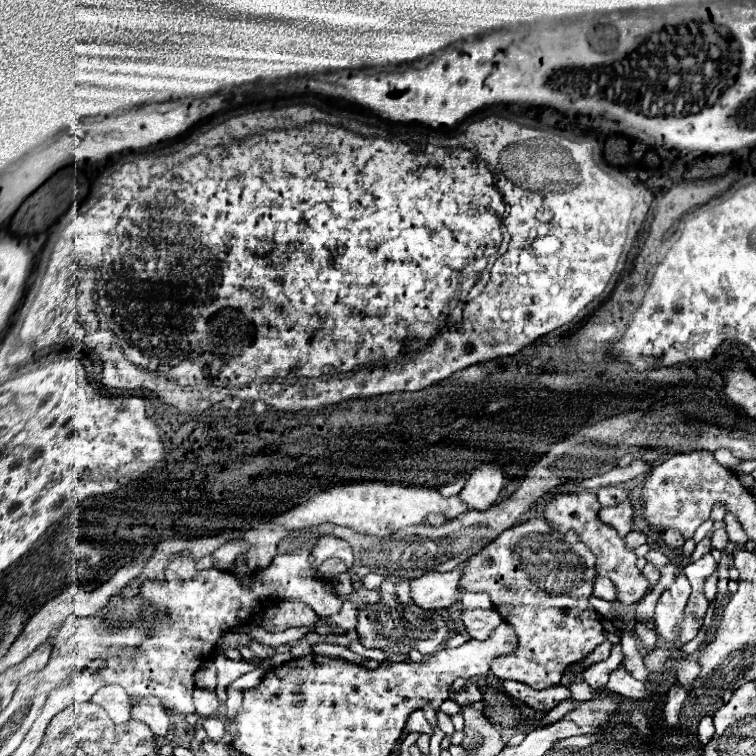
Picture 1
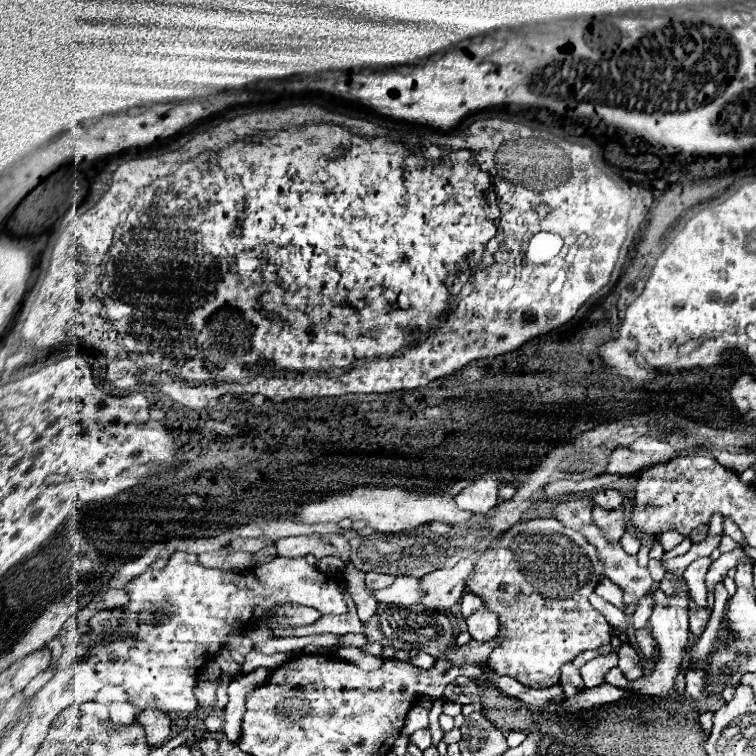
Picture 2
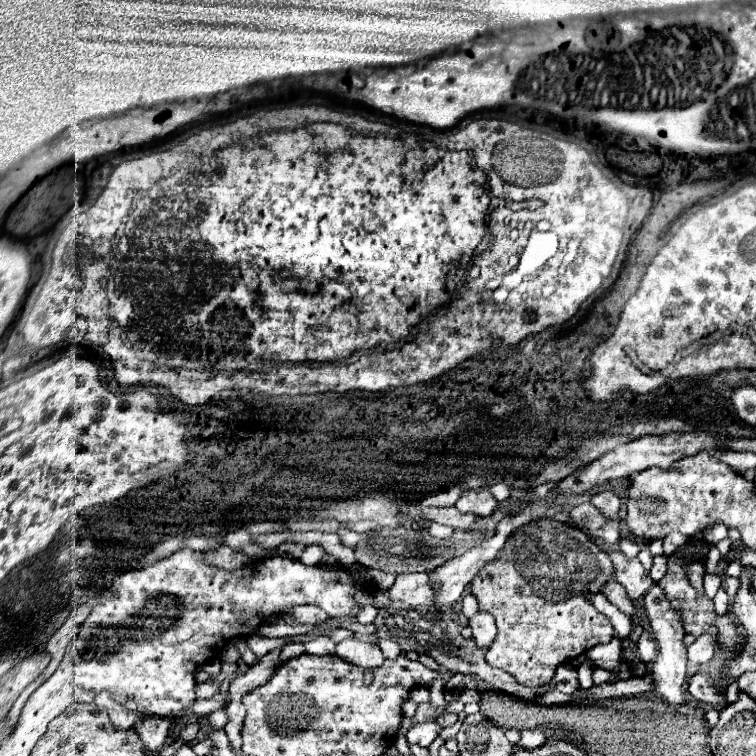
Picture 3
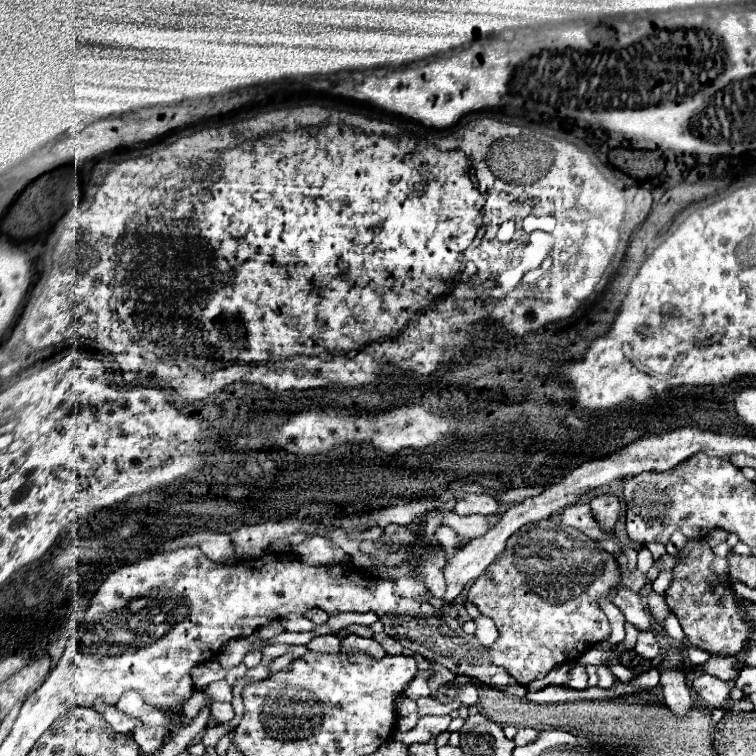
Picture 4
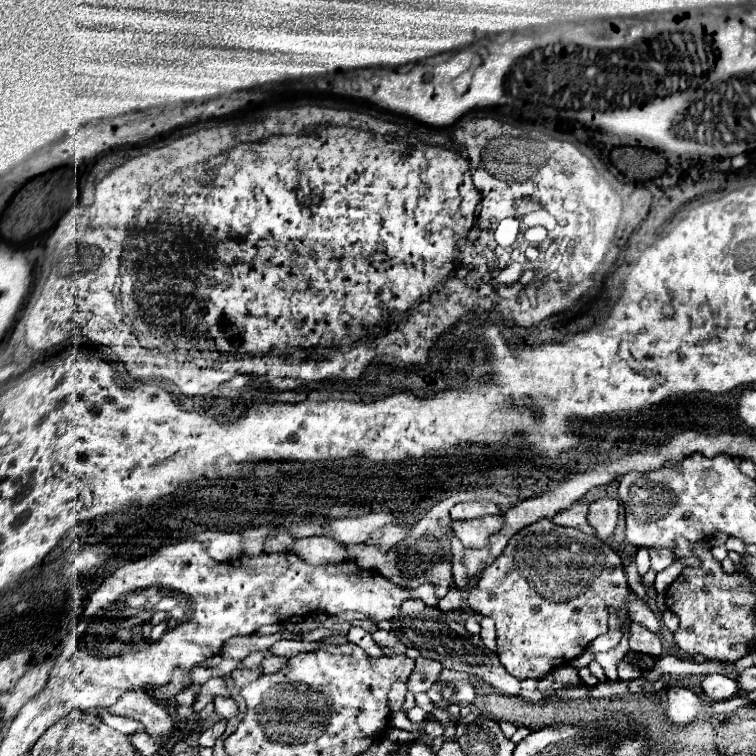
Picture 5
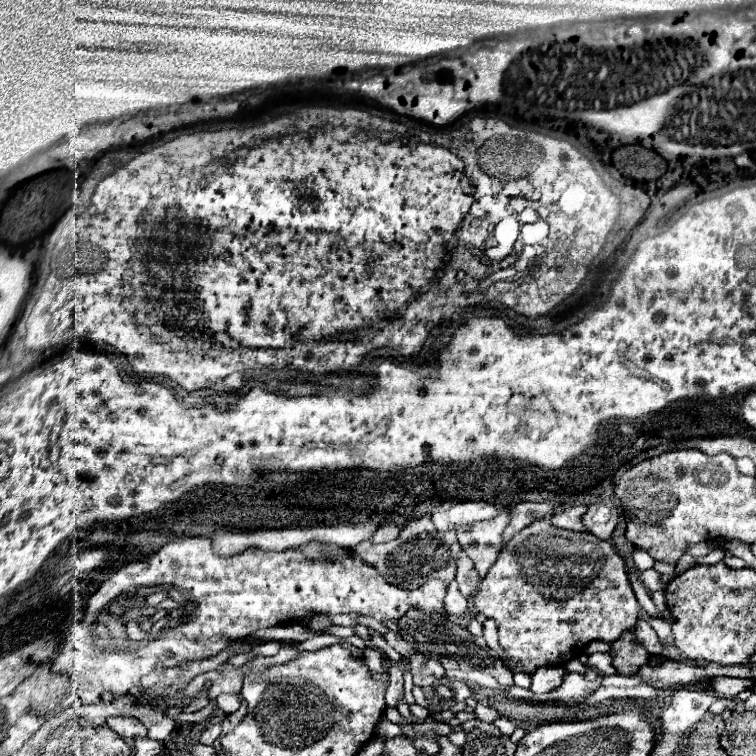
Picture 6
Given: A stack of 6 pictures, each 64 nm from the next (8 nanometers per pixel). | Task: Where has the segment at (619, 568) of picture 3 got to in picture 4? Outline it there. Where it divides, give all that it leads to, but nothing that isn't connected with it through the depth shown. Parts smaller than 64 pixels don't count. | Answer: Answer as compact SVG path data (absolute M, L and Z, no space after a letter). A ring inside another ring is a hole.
M620 566L620 572L622 572L622 584L634 592L640 592L642 586L648 584L646 574L642 574L640 570L628 570L626 566Z

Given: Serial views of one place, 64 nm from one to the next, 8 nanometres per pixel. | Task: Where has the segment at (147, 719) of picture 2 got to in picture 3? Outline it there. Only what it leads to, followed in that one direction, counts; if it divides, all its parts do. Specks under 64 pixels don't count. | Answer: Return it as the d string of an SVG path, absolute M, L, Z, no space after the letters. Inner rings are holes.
M152 716L152 718L146 718L146 720L138 720L136 734L140 736L140 740L144 742L144 748L148 752L158 752L166 744L168 728L170 728L170 724L168 724L166 718Z

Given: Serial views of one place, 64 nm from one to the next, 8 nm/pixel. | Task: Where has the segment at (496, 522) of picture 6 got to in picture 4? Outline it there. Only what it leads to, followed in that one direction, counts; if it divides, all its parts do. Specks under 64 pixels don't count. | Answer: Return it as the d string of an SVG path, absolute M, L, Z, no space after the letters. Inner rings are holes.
M454 512L444 514L444 524L450 526L456 534L460 534L466 540L474 540L484 536L492 526L488 524L486 516L474 514L474 516L458 516Z

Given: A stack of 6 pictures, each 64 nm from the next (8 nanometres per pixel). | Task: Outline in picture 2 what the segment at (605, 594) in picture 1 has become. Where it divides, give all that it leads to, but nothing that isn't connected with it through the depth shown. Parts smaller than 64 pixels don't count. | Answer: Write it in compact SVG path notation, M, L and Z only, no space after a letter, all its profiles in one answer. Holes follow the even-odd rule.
M602 578L600 586L596 588L596 594L598 594L598 596L602 596L604 600L608 600L610 604L618 606L620 610L626 610L626 608L628 608L628 606L624 604L624 598L622 598L620 588L618 588L616 584L612 584L612 580L608 580L608 578Z

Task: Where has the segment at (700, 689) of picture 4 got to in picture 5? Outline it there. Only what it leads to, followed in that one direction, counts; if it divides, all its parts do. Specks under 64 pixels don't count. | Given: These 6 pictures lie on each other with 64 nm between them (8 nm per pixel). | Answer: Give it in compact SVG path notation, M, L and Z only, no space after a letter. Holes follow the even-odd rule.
M710 674L706 676L706 680L702 682L702 690L712 698L712 700L728 700L734 694L738 694L740 684L736 684L736 680L728 678L728 676L720 676L720 674Z

